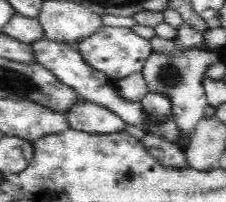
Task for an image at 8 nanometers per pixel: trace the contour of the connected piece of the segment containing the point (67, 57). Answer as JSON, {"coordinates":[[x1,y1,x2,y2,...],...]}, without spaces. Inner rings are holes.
{"coordinates":[[44,37,38,41,34,41,32,48,34,48,34,57,37,64,42,65,43,68,54,73,54,76,58,77,59,81,62,81,62,84,74,88,74,91,79,95,80,99,87,99,100,107,105,107,113,111,126,123,145,131,145,135,161,137,164,141,175,143,182,149,187,146,186,144,180,145,180,142,176,142,180,139,180,130,176,126,174,116,162,120,161,124,150,124,150,120,146,119,146,112,143,111,140,101,149,91,146,79,141,72,132,73,132,75,120,79,115,84,109,81,109,78,104,73,90,67,83,59,82,54,74,46,60,41,50,41,48,37]]}

